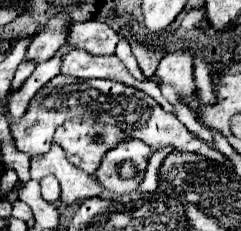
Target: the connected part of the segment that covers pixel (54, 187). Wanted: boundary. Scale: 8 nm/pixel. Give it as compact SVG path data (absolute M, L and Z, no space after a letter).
M46 176L46 178L40 182L40 186L42 186L42 196L44 196L44 200L56 202L56 200L60 198L60 182L56 180L56 176Z

